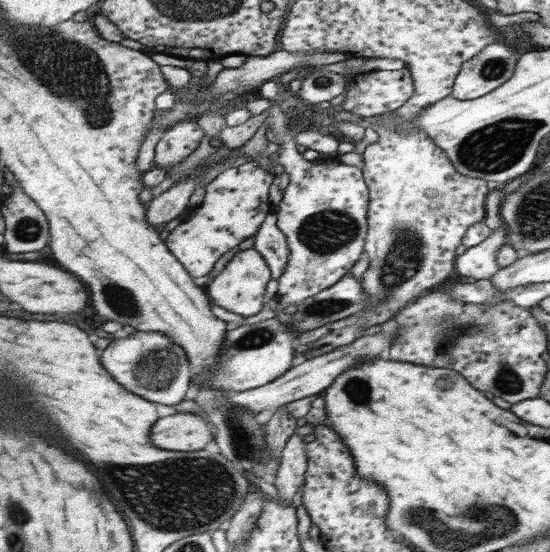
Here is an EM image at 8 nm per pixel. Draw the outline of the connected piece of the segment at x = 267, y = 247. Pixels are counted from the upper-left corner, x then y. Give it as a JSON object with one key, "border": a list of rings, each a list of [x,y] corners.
{"border":[[[276,210],[269,213],[255,235],[254,248],[262,253],[271,268],[271,277],[278,281],[288,266],[291,250],[287,236],[279,229]]]}

